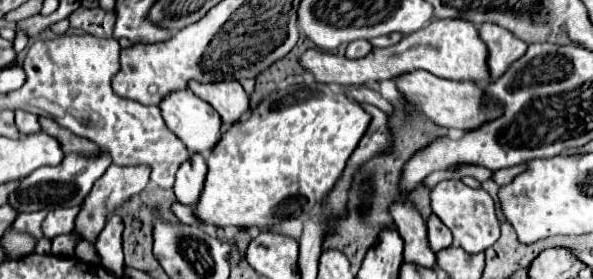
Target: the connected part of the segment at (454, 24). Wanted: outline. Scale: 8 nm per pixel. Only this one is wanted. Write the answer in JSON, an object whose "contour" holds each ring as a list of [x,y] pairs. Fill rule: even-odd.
{"contour":[[[456,19],[432,21],[424,29],[404,37],[398,45],[388,49],[372,49],[364,59],[346,59],[332,53],[322,53],[318,49],[308,49],[300,57],[300,65],[314,75],[318,83],[338,83],[338,85],[364,85],[368,81],[394,79],[398,75],[424,69],[436,77],[456,79],[456,81],[484,81],[492,83],[488,71],[488,49],[478,37],[476,25]]]}

